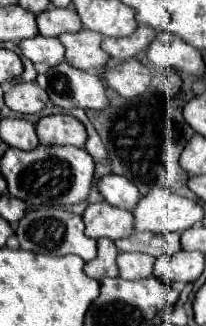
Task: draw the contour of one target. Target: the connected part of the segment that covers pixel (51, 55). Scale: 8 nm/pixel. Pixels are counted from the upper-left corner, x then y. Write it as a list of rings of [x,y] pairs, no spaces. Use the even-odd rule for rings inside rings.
[[[30,37],[18,43],[22,55],[30,59],[32,63],[46,63],[46,65],[58,65],[64,61],[64,47],[56,37]]]

